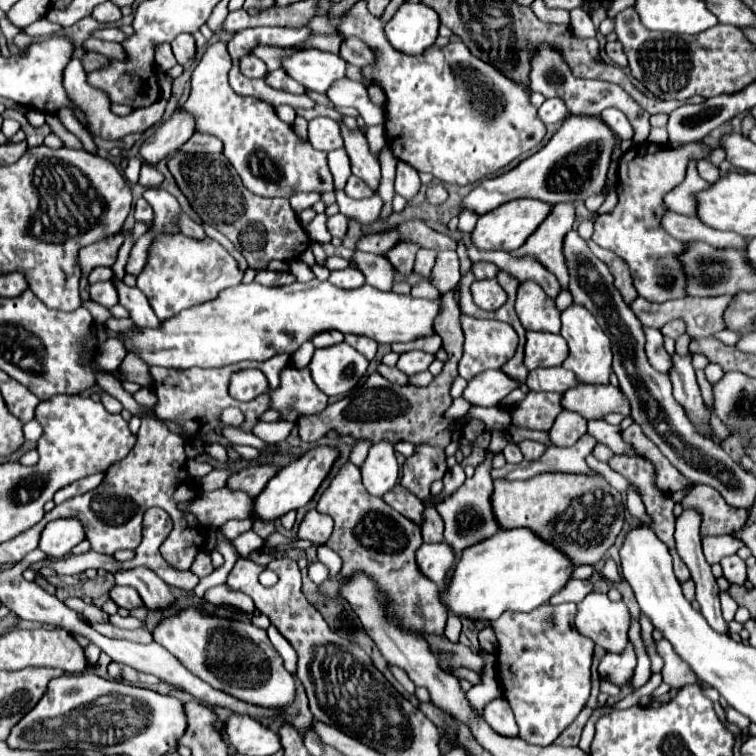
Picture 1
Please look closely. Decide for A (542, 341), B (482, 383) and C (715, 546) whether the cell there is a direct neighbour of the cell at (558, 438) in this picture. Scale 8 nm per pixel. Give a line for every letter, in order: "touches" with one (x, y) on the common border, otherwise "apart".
A: apart
B: apart
C: apart

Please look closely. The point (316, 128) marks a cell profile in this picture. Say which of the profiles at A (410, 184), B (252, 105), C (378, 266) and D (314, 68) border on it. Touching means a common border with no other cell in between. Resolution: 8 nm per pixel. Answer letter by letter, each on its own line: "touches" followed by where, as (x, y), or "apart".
A: apart
B: touches (315, 148)
C: apart
D: apart

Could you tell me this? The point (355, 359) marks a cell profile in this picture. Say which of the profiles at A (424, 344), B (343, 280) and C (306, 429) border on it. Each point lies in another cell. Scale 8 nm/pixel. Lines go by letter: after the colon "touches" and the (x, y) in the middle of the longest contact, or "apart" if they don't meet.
A: apart
B: apart
C: touches (349, 392)

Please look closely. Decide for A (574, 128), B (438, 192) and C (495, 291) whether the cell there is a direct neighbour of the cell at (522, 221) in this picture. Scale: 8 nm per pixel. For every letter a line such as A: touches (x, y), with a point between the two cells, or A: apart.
A: touches (516, 199)
B: apart
C: apart

